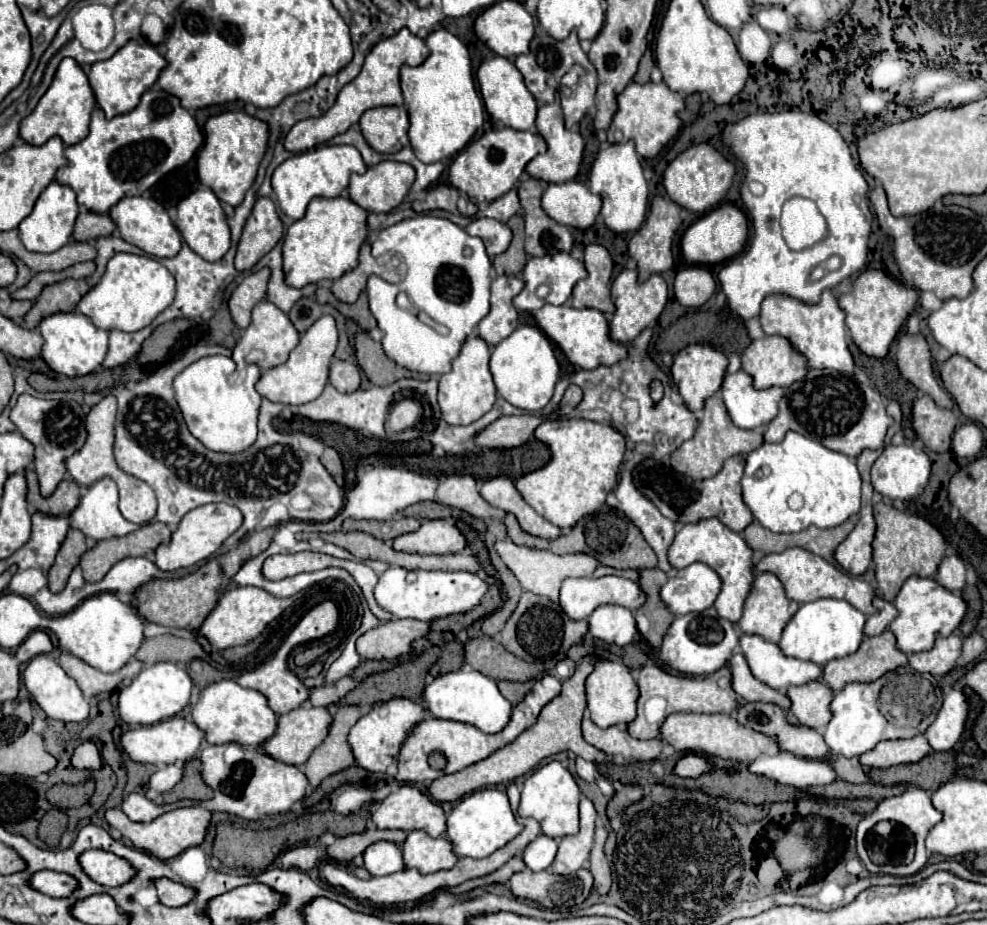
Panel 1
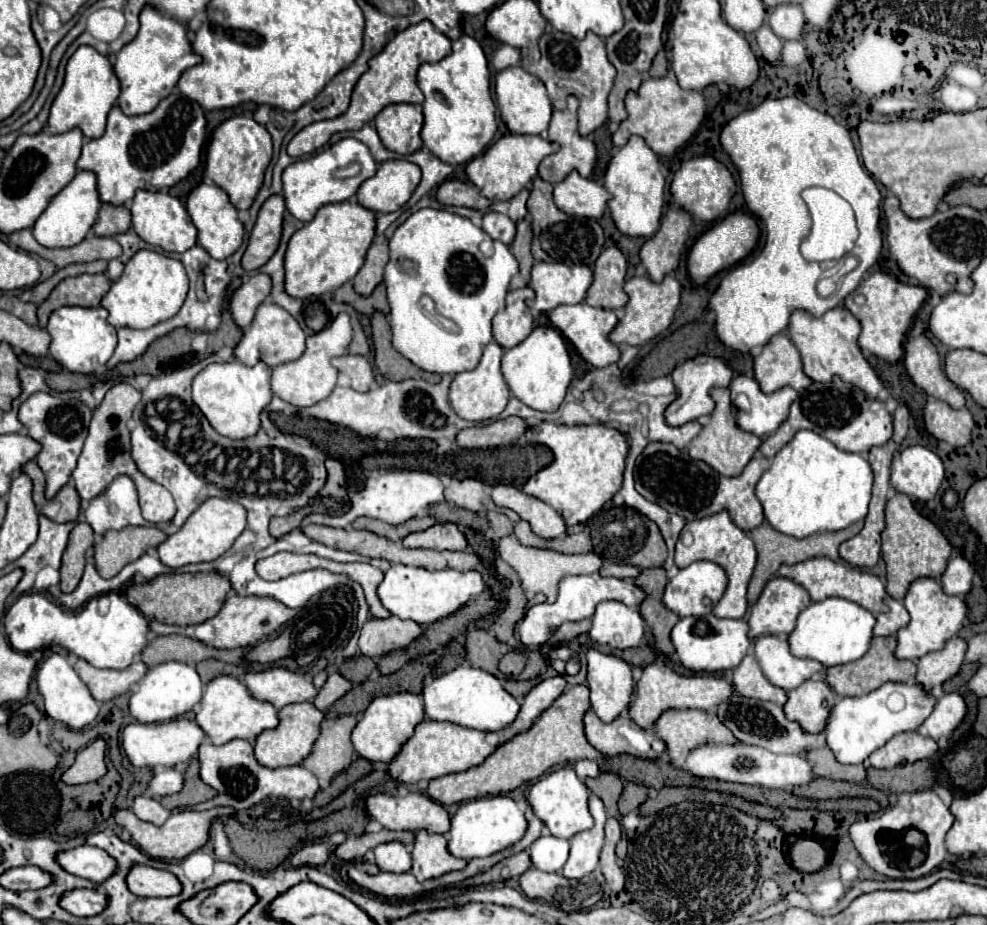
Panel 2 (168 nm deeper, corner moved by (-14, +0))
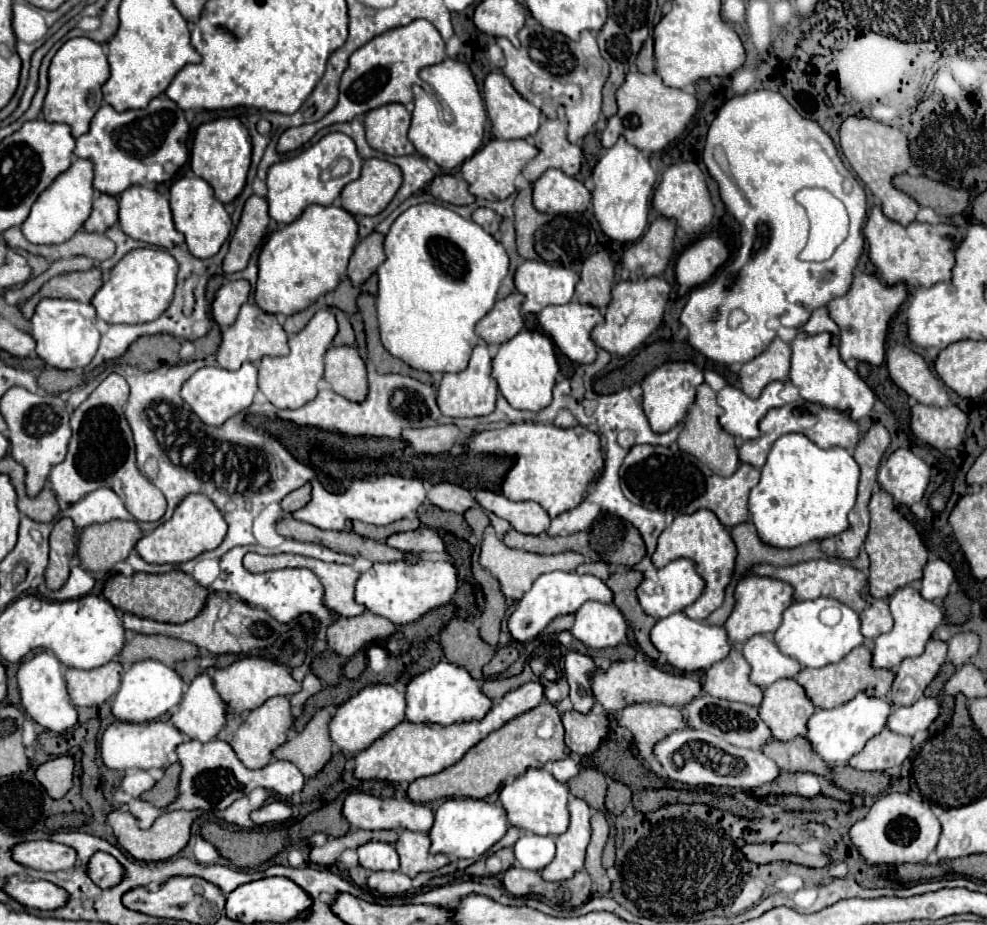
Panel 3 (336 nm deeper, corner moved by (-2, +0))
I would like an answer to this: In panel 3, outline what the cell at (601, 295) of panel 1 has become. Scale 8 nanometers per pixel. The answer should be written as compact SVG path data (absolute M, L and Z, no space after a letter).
M595 252L581 268L581 280L575 286L575 300L581 304L595 306L605 310L611 300L611 284L613 284L613 260L607 252Z

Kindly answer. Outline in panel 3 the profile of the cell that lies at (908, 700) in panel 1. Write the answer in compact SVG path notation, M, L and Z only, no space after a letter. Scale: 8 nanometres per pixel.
M859 692L853 700L835 706L831 710L817 708L815 714L807 722L807 740L815 748L815 752L829 764L847 764L851 756L859 754L863 750L865 742L879 734L887 726L887 718L891 714L891 702L885 698L867 696L865 692Z

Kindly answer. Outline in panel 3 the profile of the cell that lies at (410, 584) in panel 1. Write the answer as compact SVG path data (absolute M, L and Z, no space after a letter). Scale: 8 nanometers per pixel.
M421 560L417 564L405 562L377 562L373 572L363 572L355 586L355 600L369 612L389 618L393 624L403 626L419 620L433 608L445 606L457 592L457 570L451 562Z

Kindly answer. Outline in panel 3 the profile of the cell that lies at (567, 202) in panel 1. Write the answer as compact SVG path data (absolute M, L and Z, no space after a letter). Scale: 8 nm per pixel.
M547 170L533 184L533 204L545 214L585 212L591 202L591 192L575 178L561 170Z

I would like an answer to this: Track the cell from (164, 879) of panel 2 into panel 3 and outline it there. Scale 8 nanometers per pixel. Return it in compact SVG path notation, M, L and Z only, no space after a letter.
M97 852L91 858L89 874L91 874L93 882L99 884L101 888L111 888L123 880L123 866L119 866L115 856L111 856L107 852Z

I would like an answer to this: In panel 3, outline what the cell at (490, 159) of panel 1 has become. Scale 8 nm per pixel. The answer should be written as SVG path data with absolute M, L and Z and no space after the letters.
M491 140L487 146L477 150L473 158L463 162L461 174L473 196L485 200L505 200L515 192L513 182L517 174L535 158L535 154L539 154L539 150L527 140Z

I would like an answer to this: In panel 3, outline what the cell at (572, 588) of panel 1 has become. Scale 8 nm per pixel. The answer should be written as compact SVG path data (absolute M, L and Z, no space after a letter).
M549 572L549 574L541 574L529 592L525 592L525 596L517 602L515 612L509 618L509 632L513 636L513 640L517 642L527 642L537 638L553 618L561 616L561 614L575 614L575 610L579 610L579 606L583 602L589 600L597 600L603 604L611 604L613 602L613 592L609 590L609 586L599 580L597 576L581 576L577 572Z

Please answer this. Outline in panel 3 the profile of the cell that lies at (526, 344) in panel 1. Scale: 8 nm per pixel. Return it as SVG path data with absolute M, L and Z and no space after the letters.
M519 332L515 338L503 342L493 358L493 378L499 384L499 392L517 410L539 412L551 404L551 390L559 372L555 348L549 336L541 332Z

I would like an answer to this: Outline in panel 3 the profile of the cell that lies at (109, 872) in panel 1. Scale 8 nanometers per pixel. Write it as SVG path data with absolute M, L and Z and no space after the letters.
M51 840L19 844L13 848L13 858L23 866L43 872L67 872L77 866L75 850Z

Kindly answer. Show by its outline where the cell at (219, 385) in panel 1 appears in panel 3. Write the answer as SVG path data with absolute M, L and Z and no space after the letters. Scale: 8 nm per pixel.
M245 362L239 370L231 372L219 366L199 368L181 388L181 398L191 406L191 410L209 426L223 426L231 416L251 406L257 392L257 366Z

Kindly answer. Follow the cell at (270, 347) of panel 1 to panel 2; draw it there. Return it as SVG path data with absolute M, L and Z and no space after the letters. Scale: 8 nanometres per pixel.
M267 300L257 308L253 322L243 332L241 342L235 346L235 358L239 362L243 362L245 366L255 366L257 362L267 362L273 368L283 362L291 362L295 358L299 358L303 354L303 350L305 350L305 334L303 334L299 322L291 314L287 314L287 310L283 310L281 306L275 306L273 302Z

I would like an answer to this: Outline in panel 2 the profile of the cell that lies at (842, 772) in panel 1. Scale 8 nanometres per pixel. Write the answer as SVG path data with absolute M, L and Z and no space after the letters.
M815 748L805 754L807 762L813 766L815 776L831 778L831 780L849 780L849 782L863 782L865 780L865 766L845 766L835 762L835 756L827 748Z

